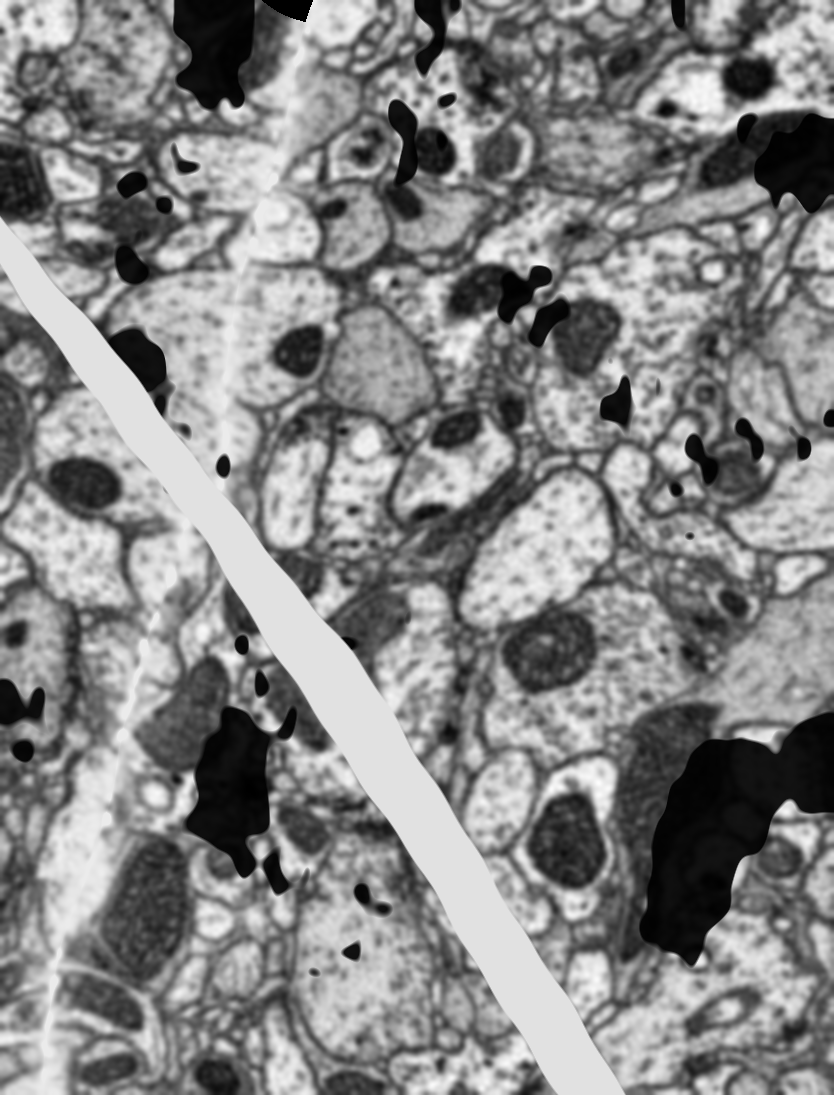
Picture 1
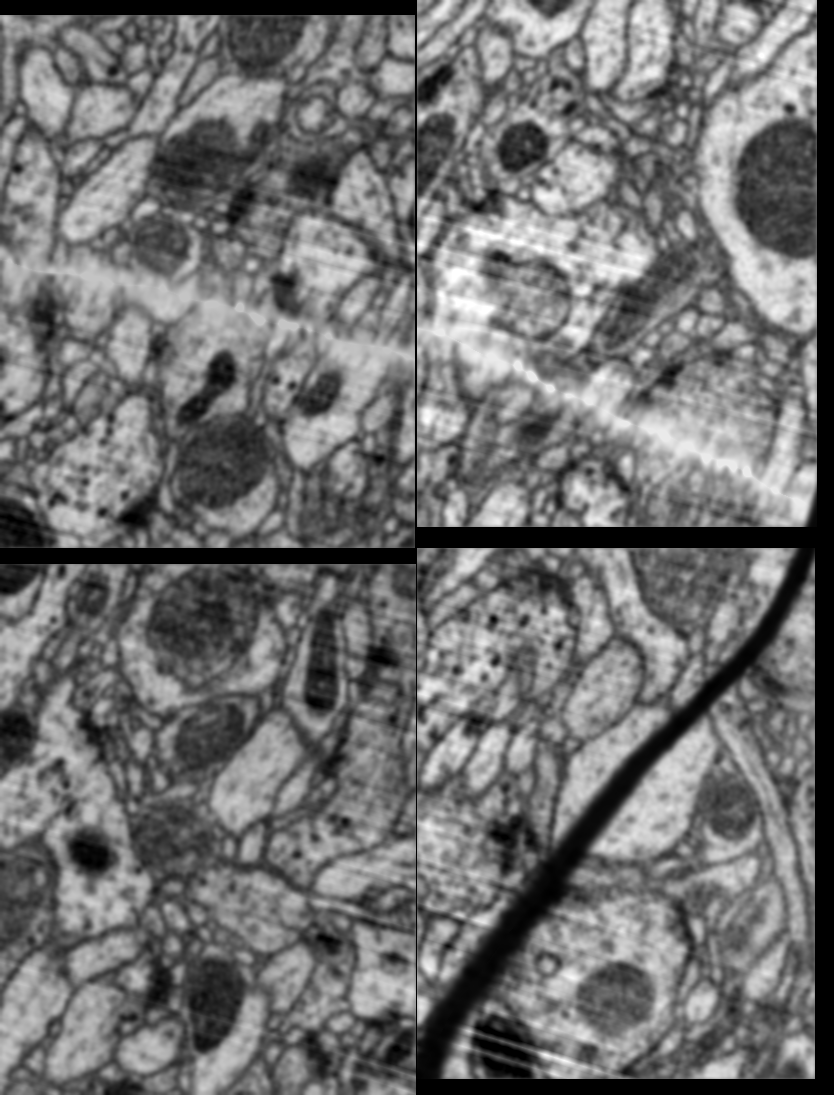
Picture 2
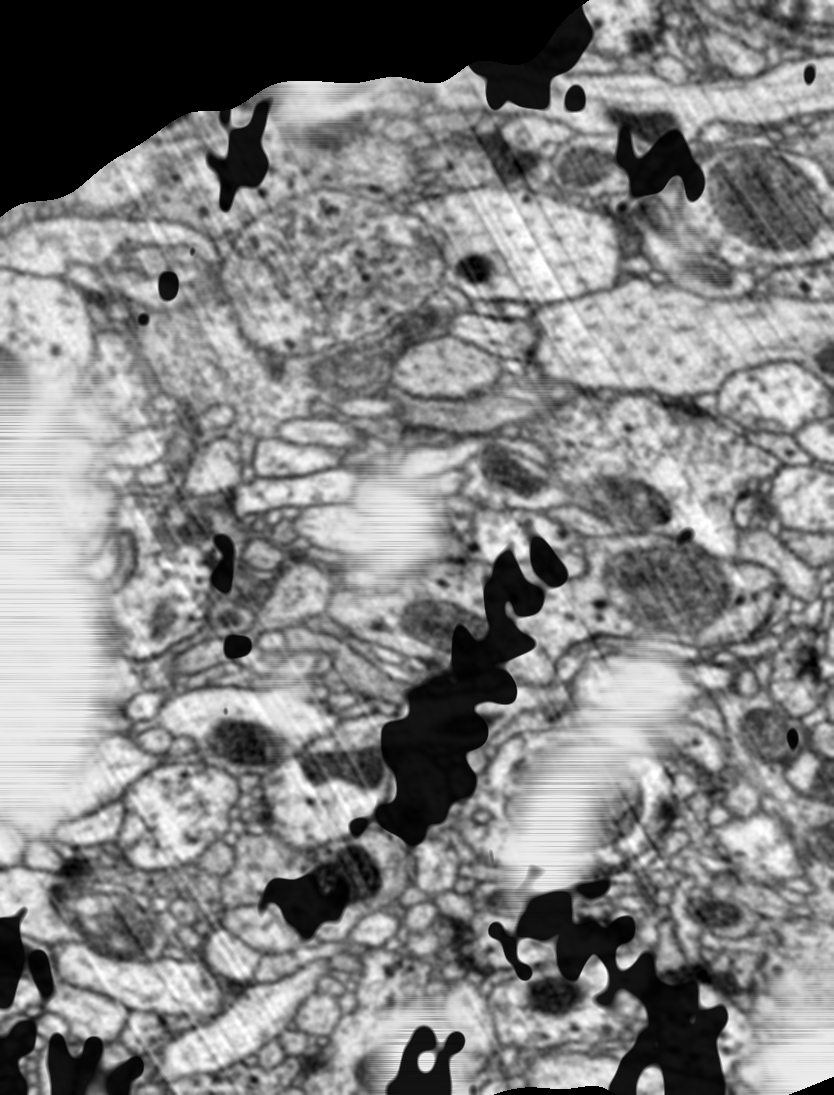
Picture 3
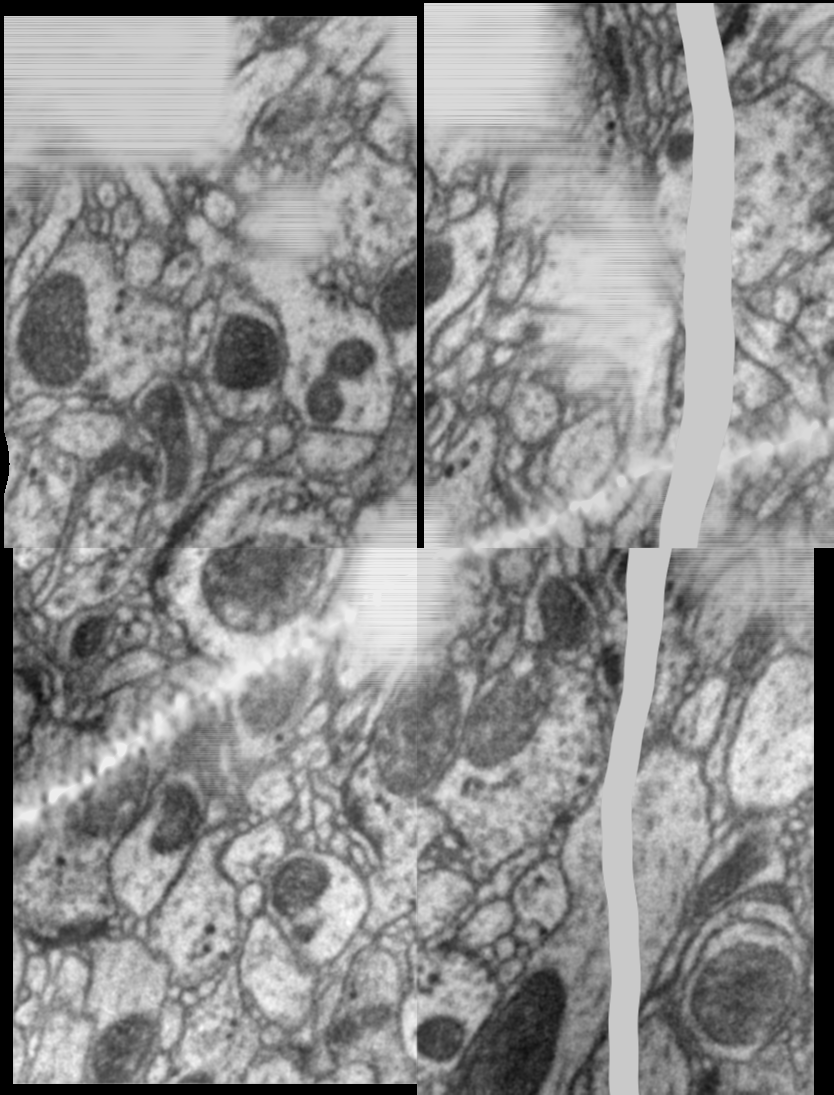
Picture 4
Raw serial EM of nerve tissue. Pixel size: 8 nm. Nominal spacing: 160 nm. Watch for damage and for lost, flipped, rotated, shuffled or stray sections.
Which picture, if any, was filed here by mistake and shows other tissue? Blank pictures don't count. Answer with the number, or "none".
1

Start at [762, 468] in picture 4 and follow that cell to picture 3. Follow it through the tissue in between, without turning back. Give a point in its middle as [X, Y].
[316, 429]

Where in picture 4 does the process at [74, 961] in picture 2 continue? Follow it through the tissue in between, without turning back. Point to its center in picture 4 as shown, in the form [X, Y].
[246, 859]

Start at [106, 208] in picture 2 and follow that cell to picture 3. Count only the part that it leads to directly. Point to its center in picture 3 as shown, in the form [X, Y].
[173, 986]

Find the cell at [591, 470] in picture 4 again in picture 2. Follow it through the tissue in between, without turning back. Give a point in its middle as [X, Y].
[501, 518]

